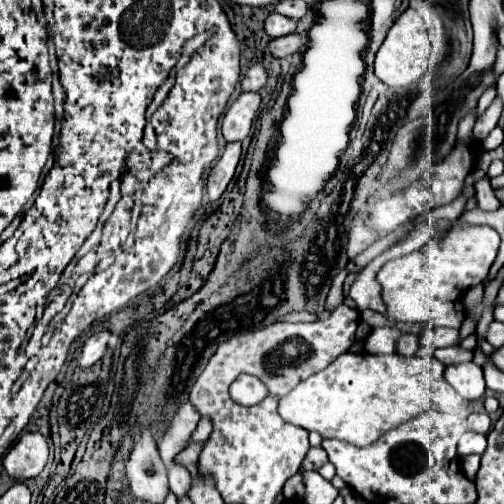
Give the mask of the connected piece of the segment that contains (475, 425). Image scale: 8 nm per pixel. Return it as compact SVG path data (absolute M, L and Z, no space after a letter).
M471 413L467 417L467 429L479 431L479 433L487 433L491 429L491 417L489 417L489 413Z

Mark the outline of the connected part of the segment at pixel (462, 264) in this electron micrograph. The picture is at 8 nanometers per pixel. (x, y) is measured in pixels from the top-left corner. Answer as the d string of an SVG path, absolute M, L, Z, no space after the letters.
M457 225L449 229L441 241L429 241L409 255L387 261L375 277L387 307L385 317L397 323L419 321L459 329L465 319L461 295L487 277L489 267L497 257L499 243L499 233L489 225Z

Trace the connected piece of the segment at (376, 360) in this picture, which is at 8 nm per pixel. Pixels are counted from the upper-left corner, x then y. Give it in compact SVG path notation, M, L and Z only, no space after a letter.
M343 353L327 369L305 379L285 395L279 403L279 415L287 423L317 431L323 439L343 439L355 447L367 447L383 433L427 409L463 411L469 403L453 391L443 371L445 365L435 357Z

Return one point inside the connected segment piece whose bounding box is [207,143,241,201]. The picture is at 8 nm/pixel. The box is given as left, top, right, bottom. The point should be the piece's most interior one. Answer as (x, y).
(219, 177)

